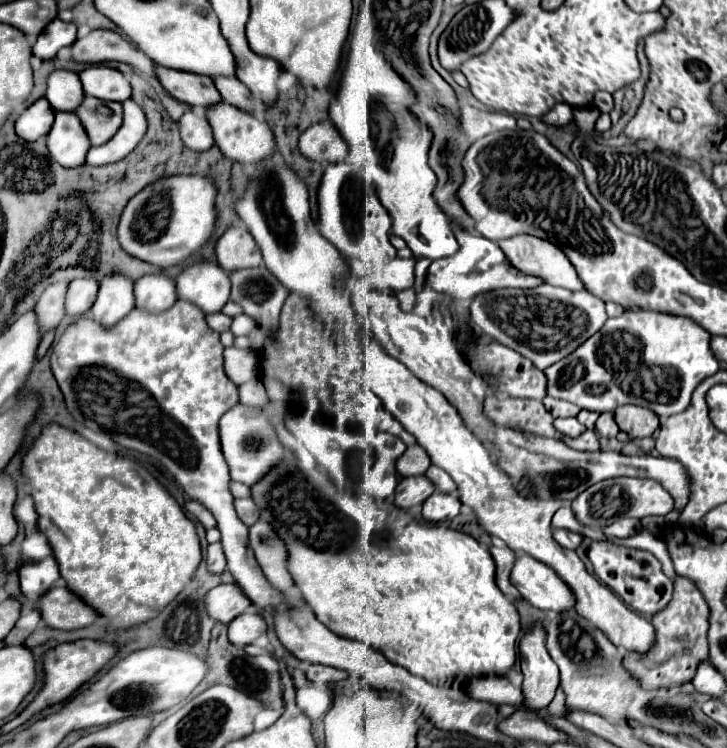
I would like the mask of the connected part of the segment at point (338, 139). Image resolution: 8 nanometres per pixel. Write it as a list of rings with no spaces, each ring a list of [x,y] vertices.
[[[330,120],[312,124],[302,136],[300,136],[300,152],[316,162],[330,164],[330,162],[342,162],[348,154],[348,146],[336,126]]]

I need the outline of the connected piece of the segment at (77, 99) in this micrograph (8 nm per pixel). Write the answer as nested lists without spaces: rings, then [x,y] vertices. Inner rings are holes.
[[[56,70],[48,78],[48,90],[44,96],[54,112],[74,112],[84,100],[80,78],[74,72]]]

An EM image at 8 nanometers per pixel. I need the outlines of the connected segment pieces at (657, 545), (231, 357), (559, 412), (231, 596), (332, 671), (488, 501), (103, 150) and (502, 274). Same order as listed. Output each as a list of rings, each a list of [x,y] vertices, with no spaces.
[[[644,529],[631,537],[623,539],[611,538],[611,541],[615,544],[651,552],[659,559],[662,564],[663,572],[670,578],[670,580],[672,580],[672,582],[676,580],[673,563],[660,532],[650,532],[650,530]]]
[[[226,348],[224,350],[224,370],[234,384],[244,384],[258,376],[258,354],[256,350]]]
[[[550,396],[544,398],[544,406],[554,418],[568,418],[568,416],[576,416],[580,412],[580,408],[576,404],[564,402],[564,400],[558,400],[558,398],[550,398]]]
[[[220,584],[206,594],[206,610],[214,620],[232,622],[238,614],[250,610],[252,602],[238,584]]]
[[[312,664],[306,670],[306,676],[310,682],[318,684],[318,686],[328,686],[330,682],[340,682],[348,678],[348,672],[336,670],[336,668],[328,668],[328,666],[320,666],[320,664]]]
[[[368,338],[362,350],[362,380],[364,384],[382,400],[384,408],[402,422],[402,426],[416,438],[416,442],[428,452],[434,466],[446,470],[458,486],[460,500],[468,508],[474,510],[478,524],[492,536],[502,538],[514,552],[526,552],[536,560],[548,564],[564,582],[568,582],[576,594],[576,610],[598,630],[604,630],[608,640],[614,646],[622,646],[628,652],[648,654],[656,644],[654,626],[632,612],[622,600],[608,590],[602,582],[598,582],[592,574],[586,572],[584,562],[576,556],[576,552],[558,546],[552,540],[552,514],[564,504],[562,500],[526,500],[520,494],[512,492],[512,480],[496,466],[488,448],[466,428],[460,418],[456,406],[438,394],[436,388],[418,380],[402,362],[392,358],[376,338]]]
[[[126,100],[122,104],[122,108],[124,108],[124,120],[122,120],[120,130],[106,144],[90,148],[86,154],[86,164],[106,166],[106,164],[118,162],[124,156],[128,156],[136,148],[136,144],[142,140],[142,136],[146,132],[144,112],[132,100]]]
[[[454,228],[454,232],[456,232],[460,250],[454,256],[434,260],[430,264],[430,270],[428,270],[428,284],[436,292],[446,294],[446,296],[450,296],[454,300],[460,300],[460,302],[470,302],[472,298],[476,298],[484,292],[490,292],[490,290],[498,290],[498,288],[536,288],[536,286],[542,284],[540,278],[520,274],[508,262],[508,258],[504,256],[502,248],[496,242],[492,242],[488,238],[482,238],[482,236],[474,236],[474,234],[470,234],[462,228]]]

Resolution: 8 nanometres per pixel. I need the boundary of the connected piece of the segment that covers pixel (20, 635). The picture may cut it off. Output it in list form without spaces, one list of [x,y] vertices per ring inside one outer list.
[[[34,608],[32,612],[28,614],[22,614],[16,622],[16,626],[12,628],[12,632],[6,636],[6,644],[8,646],[18,646],[18,644],[24,644],[24,638],[28,638],[28,634],[34,632],[34,628],[38,626],[38,622],[42,620],[40,616],[40,610]]]

